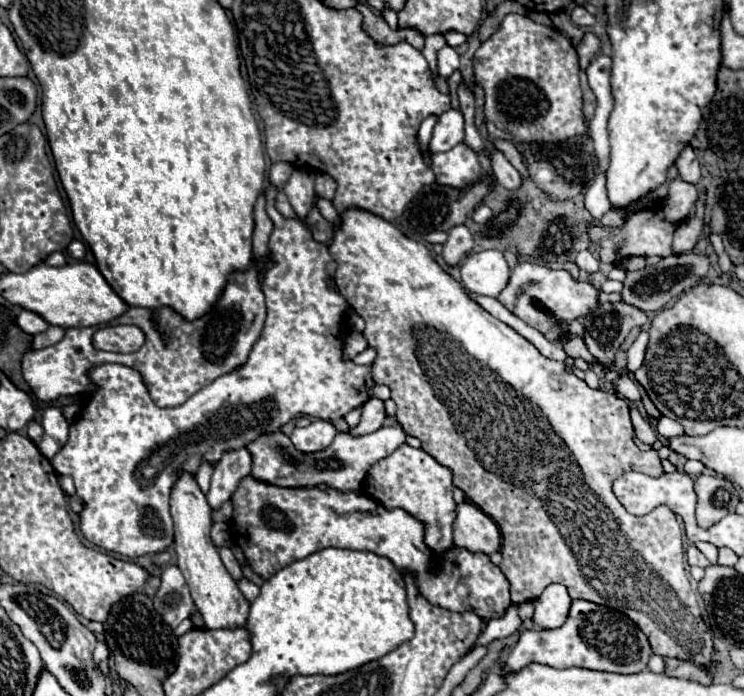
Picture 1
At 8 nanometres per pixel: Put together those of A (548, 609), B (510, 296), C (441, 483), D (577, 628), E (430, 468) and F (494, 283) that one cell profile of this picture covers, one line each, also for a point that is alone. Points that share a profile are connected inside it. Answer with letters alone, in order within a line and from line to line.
A
B
C E
D
F

